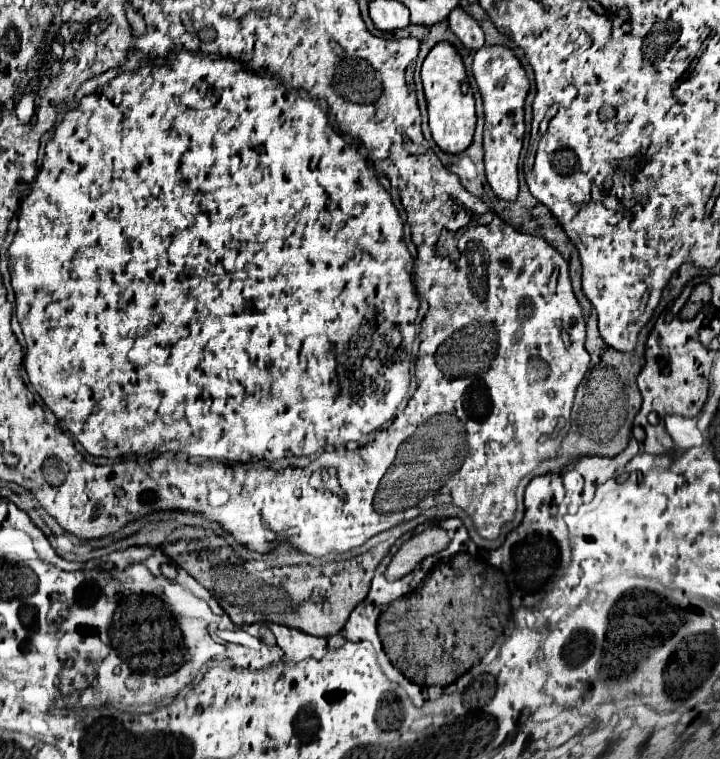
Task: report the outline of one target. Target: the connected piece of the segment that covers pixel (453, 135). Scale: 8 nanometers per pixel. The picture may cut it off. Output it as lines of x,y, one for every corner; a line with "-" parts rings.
444,41
428,53
422,65
422,83
428,101
430,131
436,145
446,153
462,153
472,143
476,129
476,111
474,111
474,95
468,87
462,57
458,55
452,43

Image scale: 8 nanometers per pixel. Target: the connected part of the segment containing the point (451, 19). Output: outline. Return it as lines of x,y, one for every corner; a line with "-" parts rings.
462,7
454,9
448,15
448,23
450,29
458,35
458,39
468,47
468,49
480,49
484,45
484,31
480,29
480,25
476,23
476,19
472,19

